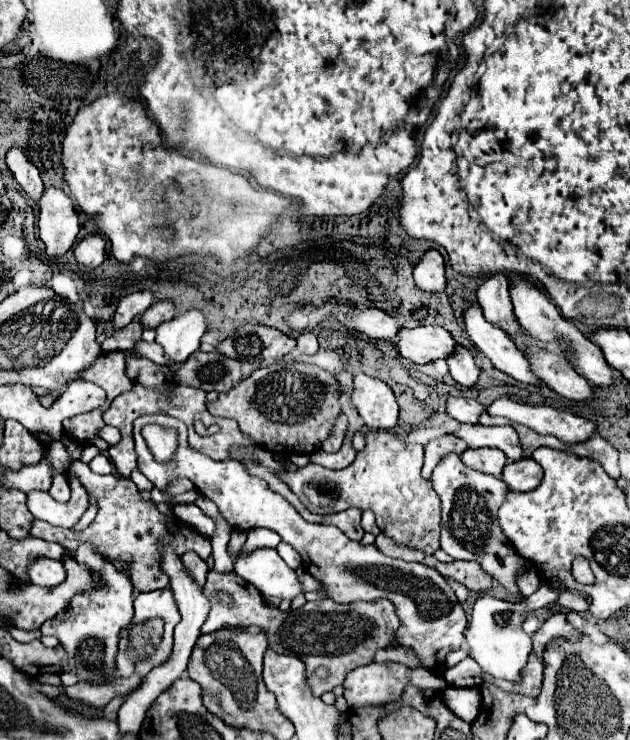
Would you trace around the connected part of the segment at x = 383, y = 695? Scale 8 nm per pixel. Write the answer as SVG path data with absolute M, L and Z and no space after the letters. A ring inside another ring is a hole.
M370 663L352 669L346 679L344 679L344 699L348 701L350 707L364 707L364 705L382 705L386 701L396 701L400 699L402 689L406 683L412 681L420 689L434 689L434 691L444 691L448 683L434 675L428 669L408 669L406 665L400 663Z

